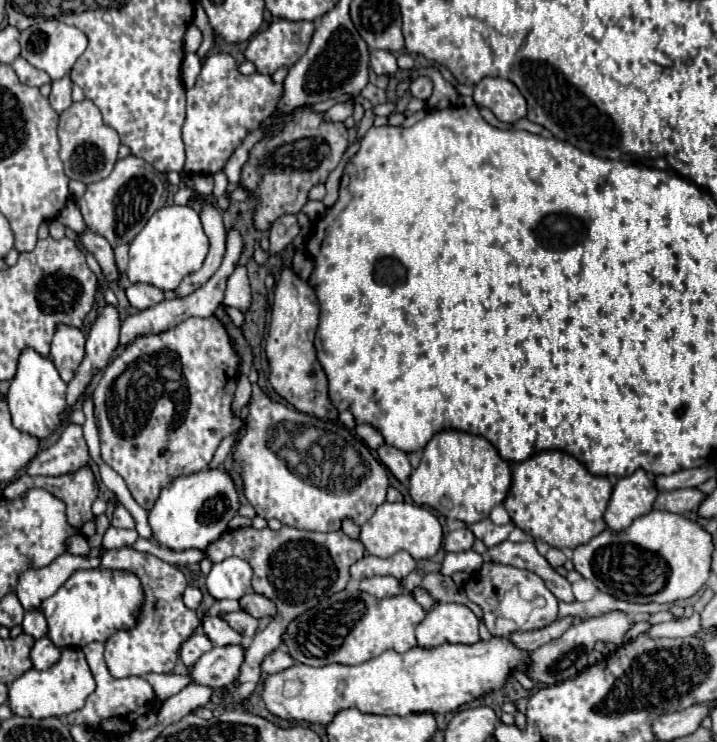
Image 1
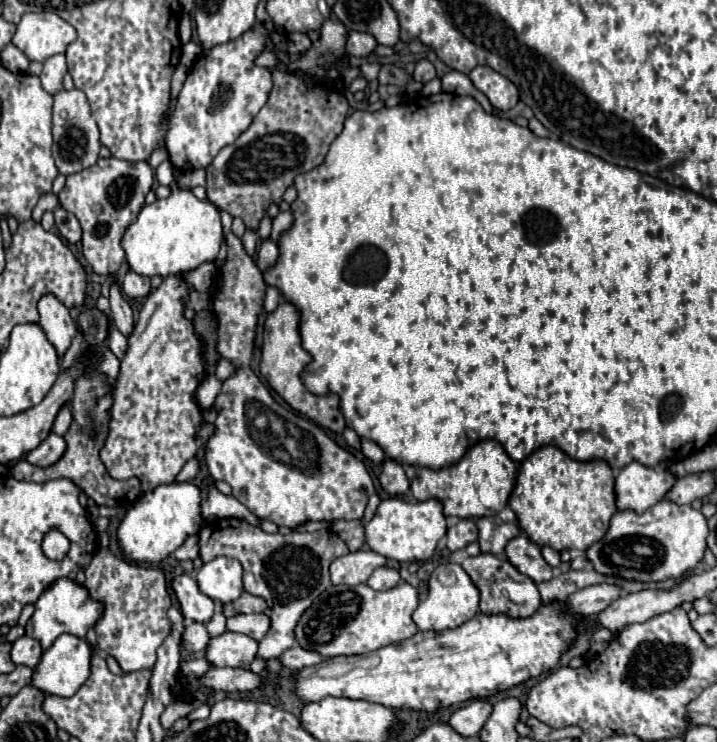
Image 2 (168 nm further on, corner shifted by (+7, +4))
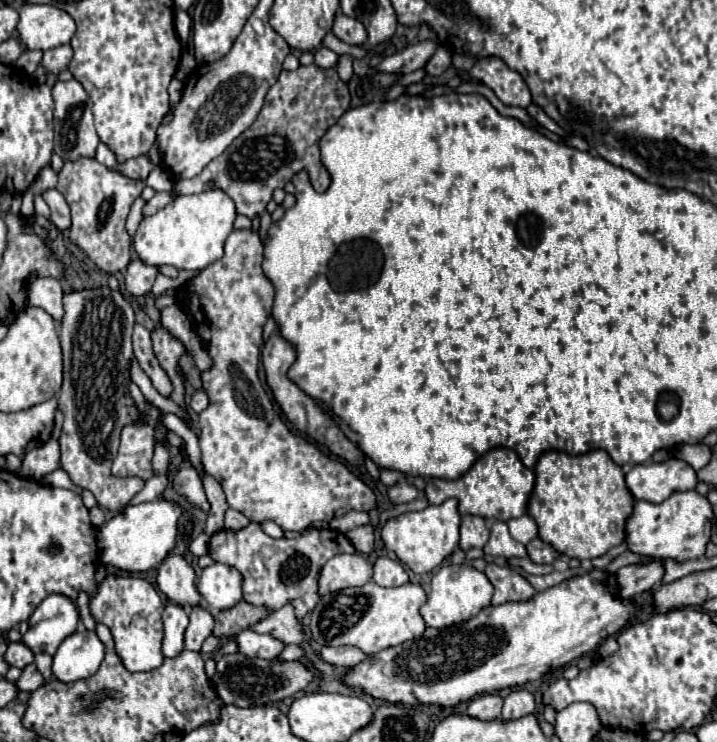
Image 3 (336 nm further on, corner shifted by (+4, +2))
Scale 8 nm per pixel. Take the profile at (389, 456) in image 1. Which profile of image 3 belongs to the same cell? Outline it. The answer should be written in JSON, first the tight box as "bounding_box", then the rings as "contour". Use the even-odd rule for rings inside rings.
{"bounding_box":[388,482,418,504],"contour":[[[396,482],[394,486],[388,488],[388,498],[394,502],[394,504],[404,504],[404,502],[412,502],[418,498],[418,490],[412,486],[412,484],[406,484],[406,482]]]}

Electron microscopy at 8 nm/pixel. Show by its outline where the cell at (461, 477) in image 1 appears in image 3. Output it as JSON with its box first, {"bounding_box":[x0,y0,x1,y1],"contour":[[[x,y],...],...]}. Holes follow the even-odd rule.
{"bounding_box":[424,448,534,520],"contour":[[[492,448],[484,456],[480,456],[474,466],[456,480],[442,480],[442,478],[428,478],[424,494],[428,504],[440,504],[448,498],[458,500],[458,512],[462,516],[474,514],[482,518],[494,520],[510,520],[526,514],[526,502],[534,486],[534,472],[526,468],[518,454],[510,448]]]}

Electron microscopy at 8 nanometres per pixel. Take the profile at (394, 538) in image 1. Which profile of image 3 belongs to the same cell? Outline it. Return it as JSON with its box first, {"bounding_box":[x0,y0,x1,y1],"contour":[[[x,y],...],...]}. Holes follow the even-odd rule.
{"bounding_box":[380,498,460,574],"contour":[[[450,498],[444,504],[428,506],[420,512],[404,512],[394,518],[388,518],[380,526],[380,534],[386,550],[392,550],[412,572],[422,574],[434,570],[458,546],[460,514],[456,506],[458,506],[456,498]]]}

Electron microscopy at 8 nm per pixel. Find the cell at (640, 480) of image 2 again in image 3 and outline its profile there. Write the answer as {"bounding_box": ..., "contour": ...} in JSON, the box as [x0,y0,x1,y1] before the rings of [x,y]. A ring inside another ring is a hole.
{"bounding_box":[626,458,696,502],"contour":[[[676,458],[660,464],[636,464],[626,474],[626,486],[636,500],[664,502],[676,490],[694,490],[696,472],[684,460]]]}

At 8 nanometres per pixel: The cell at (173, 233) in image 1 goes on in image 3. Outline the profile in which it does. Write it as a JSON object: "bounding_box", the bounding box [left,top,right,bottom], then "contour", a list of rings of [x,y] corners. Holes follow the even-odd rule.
{"bounding_box":[134,190,236,270],"contour":[[[222,190],[176,196],[168,206],[144,218],[134,234],[134,250],[148,266],[174,266],[178,270],[204,270],[224,256],[224,242],[236,218],[234,202]]]}

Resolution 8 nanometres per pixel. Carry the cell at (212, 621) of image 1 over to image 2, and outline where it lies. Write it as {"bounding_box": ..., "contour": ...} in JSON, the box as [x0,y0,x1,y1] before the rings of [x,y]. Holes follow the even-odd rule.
{"bounding_box":[171,574,213,622],"contour":[[[181,574],[171,580],[171,588],[179,600],[181,612],[191,622],[207,622],[213,616],[213,600],[201,594],[195,578],[189,574]]]}

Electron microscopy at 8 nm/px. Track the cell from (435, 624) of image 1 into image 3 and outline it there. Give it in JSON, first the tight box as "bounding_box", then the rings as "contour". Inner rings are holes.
{"bounding_box":[420,564,492,628],"contour":[[[448,564],[442,566],[434,576],[430,584],[430,594],[426,604],[420,608],[420,616],[424,618],[426,626],[430,628],[448,628],[460,622],[466,622],[468,618],[474,618],[482,608],[490,606],[492,598],[492,584],[484,576],[484,572],[476,570],[472,564]]]}

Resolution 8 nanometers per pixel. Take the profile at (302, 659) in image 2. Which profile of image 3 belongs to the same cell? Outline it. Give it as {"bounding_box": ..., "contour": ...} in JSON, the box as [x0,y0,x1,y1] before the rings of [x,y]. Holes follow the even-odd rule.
{"bounding_box":[318,646,366,668],"contour":[[[324,646],[318,650],[318,658],[322,658],[324,662],[328,662],[336,668],[352,668],[358,662],[362,662],[366,658],[366,654],[352,646],[338,646],[338,648]]]}

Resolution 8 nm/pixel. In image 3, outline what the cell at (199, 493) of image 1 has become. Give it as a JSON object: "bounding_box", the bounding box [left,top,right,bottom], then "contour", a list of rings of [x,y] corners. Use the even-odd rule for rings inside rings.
{"bounding_box":[96,500,182,572],"contour":[[[154,500],[138,506],[126,506],[118,516],[102,524],[98,530],[96,540],[100,546],[100,560],[128,572],[146,572],[158,566],[176,546],[180,516],[182,508],[170,500]]]}

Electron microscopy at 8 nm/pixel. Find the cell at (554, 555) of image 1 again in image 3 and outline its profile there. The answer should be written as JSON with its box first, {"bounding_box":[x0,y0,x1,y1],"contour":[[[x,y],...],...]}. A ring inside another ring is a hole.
{"bounding_box":[507,558,554,575],"contour":[[[512,558],[507,560],[508,564],[512,567],[521,567],[527,573],[532,575],[545,575],[554,572],[554,566],[552,564],[546,564],[546,566],[538,566],[538,564],[533,563],[530,558]]]}

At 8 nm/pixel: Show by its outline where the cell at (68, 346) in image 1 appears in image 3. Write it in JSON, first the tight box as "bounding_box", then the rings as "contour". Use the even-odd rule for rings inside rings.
{"bounding_box":[28,278,64,324],"contour":[[[38,278],[30,286],[28,302],[32,306],[40,306],[42,310],[46,310],[60,324],[60,318],[64,316],[62,296],[64,296],[64,292],[56,278]]]}

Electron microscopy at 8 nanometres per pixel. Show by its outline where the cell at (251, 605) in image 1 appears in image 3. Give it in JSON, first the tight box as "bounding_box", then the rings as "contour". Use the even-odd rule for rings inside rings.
{"bounding_box":[214,600,268,640],"contour":[[[240,600],[234,608],[220,610],[216,614],[214,634],[222,640],[228,640],[228,638],[236,636],[240,630],[246,630],[248,626],[256,624],[258,620],[262,620],[266,616],[268,616],[268,610],[264,606],[254,606],[246,600]]]}

